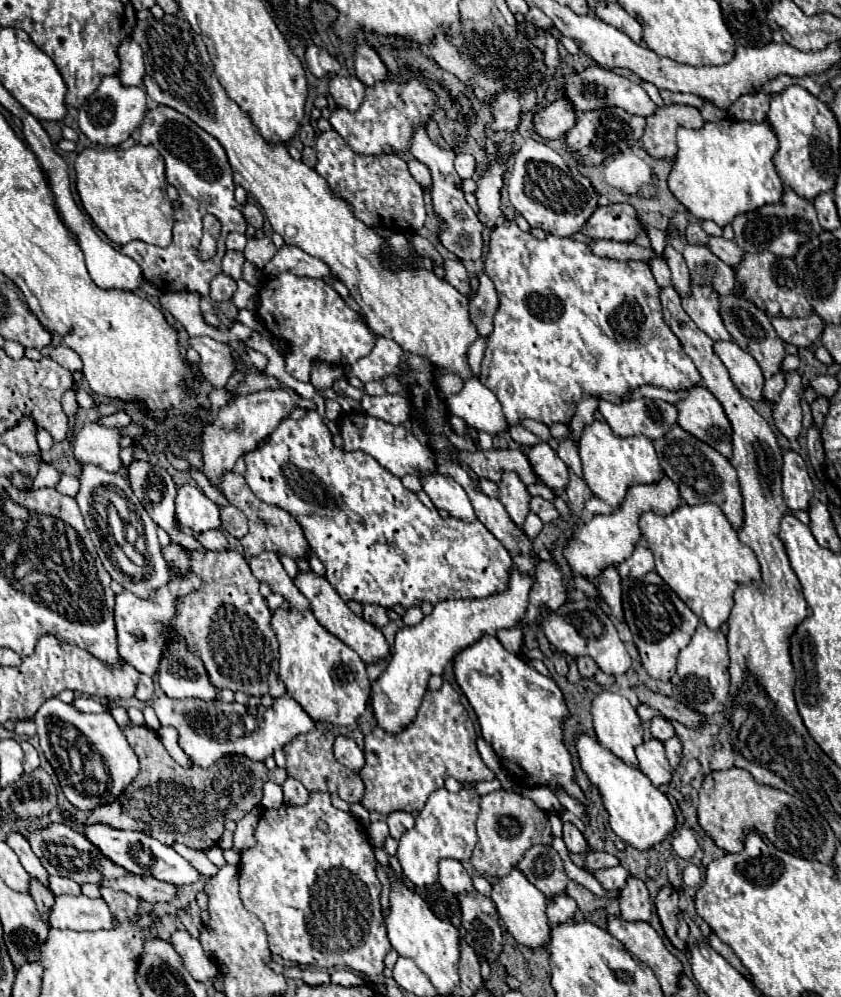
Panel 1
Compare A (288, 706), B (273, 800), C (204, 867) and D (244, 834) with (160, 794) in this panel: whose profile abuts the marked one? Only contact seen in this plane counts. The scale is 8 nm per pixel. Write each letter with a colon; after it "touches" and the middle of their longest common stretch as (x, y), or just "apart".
A: touches (228, 755)
B: touches (263, 788)
C: touches (187, 846)
D: touches (247, 812)

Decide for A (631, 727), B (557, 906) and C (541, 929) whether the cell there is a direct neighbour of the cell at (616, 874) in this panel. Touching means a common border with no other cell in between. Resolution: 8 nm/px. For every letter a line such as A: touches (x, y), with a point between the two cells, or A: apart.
A: apart
B: apart
C: apart

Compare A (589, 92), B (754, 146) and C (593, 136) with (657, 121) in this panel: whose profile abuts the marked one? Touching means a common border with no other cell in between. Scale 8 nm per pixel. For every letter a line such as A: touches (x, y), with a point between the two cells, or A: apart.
A: touches (652, 114)
B: touches (686, 128)
C: touches (643, 132)

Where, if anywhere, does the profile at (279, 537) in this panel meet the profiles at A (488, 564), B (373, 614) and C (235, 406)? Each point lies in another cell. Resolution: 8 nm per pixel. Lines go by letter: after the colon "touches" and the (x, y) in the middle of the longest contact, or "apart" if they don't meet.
A: touches (280, 508)
B: apart
C: touches (221, 478)

